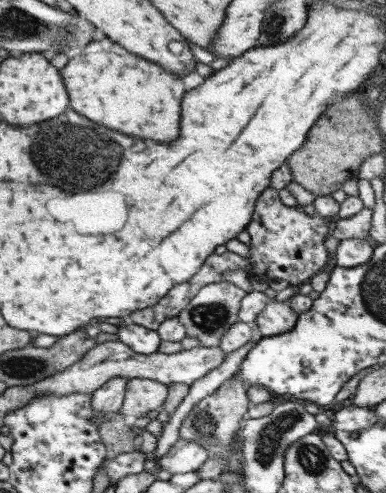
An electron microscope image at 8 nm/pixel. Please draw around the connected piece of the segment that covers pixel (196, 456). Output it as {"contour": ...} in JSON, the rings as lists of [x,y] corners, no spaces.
{"contour":[[[180,438],[167,451],[167,455],[159,460],[159,466],[161,466],[161,470],[172,475],[185,474],[201,469],[207,460],[207,452],[203,450],[201,444],[187,442]]]}

